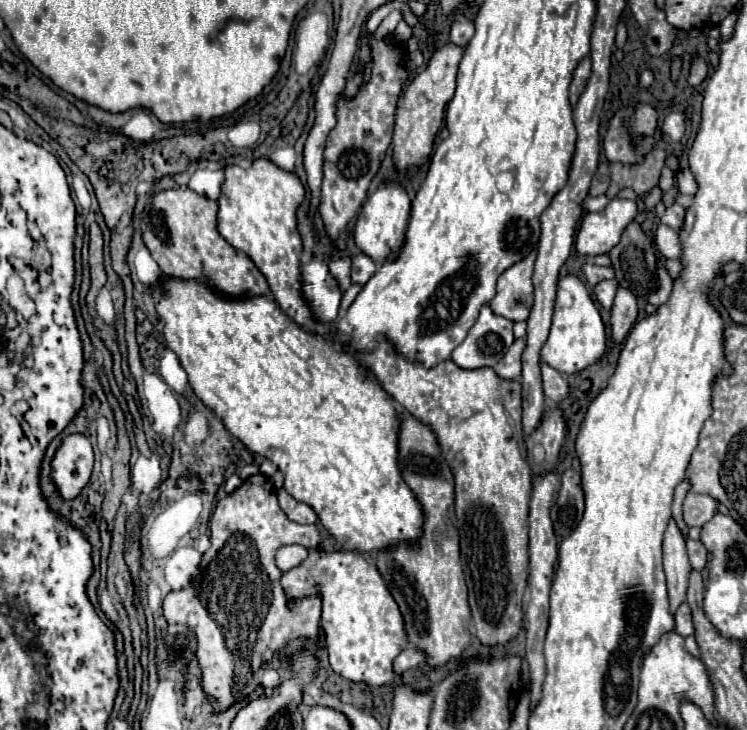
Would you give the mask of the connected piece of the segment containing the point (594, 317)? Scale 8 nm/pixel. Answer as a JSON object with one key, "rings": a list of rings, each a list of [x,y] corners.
{"rings":[[[567,274],[557,284],[557,300],[555,300],[555,314],[547,342],[541,348],[541,360],[547,362],[551,368],[559,370],[561,374],[575,374],[589,364],[597,362],[605,352],[605,326],[601,320],[599,310],[595,308],[591,294],[583,280],[573,274]]]}

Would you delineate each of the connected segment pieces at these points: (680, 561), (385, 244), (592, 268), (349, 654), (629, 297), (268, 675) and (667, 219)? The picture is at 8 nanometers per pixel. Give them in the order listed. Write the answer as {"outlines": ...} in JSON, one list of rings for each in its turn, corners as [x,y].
{"outlines":[[[[675,520],[669,522],[669,528],[667,528],[665,540],[663,540],[663,570],[665,570],[665,576],[667,576],[671,614],[675,614],[677,608],[685,602],[689,574],[691,574],[691,564],[689,564],[689,558],[687,558],[685,538],[679,532]]],[[[381,182],[373,194],[361,204],[361,210],[357,214],[357,224],[353,230],[355,244],[361,252],[365,252],[369,258],[375,262],[383,260],[393,260],[399,252],[399,248],[405,242],[405,228],[409,220],[409,210],[411,210],[411,198],[407,190],[401,184],[391,184],[391,182]]],[[[587,262],[587,264],[583,266],[583,272],[585,272],[585,276],[587,276],[589,286],[599,284],[601,280],[615,278],[615,270],[613,270],[611,266],[609,266],[609,268],[603,268],[603,266],[597,266],[597,264],[591,264],[591,262]]],[[[309,548],[307,552],[309,552],[307,558],[299,566],[283,572],[281,586],[291,606],[303,596],[321,594],[321,628],[325,632],[329,666],[333,668],[335,674],[339,674],[343,680],[349,682],[365,682],[369,686],[391,684],[395,678],[391,664],[395,656],[407,646],[407,638],[405,638],[401,612],[391,592],[387,590],[387,584],[381,578],[379,570],[371,562],[367,562],[361,554],[355,552],[337,552],[337,550],[327,552],[323,548]]],[[[619,285],[611,310],[611,332],[615,342],[623,342],[627,332],[637,322],[637,300],[631,290],[621,288],[621,310],[619,310]]],[[[269,668],[263,670],[263,688],[265,690],[273,690],[279,684],[281,684],[281,678],[279,678],[277,670],[269,670]]],[[[673,202],[673,204],[665,210],[665,214],[661,216],[661,222],[667,224],[667,226],[671,226],[675,232],[679,232],[681,226],[683,226],[683,218],[685,218],[685,208],[683,208],[679,202]]]]}

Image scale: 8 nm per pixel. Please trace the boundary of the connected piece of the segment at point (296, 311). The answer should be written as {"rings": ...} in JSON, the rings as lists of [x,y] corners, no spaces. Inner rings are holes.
{"rings":[[[257,158],[249,168],[235,164],[225,166],[225,180],[221,184],[217,230],[237,250],[247,254],[267,278],[271,296],[281,310],[299,326],[323,334],[323,324],[313,320],[309,306],[301,296],[299,284],[299,256],[301,236],[297,234],[297,206],[305,198],[305,188],[293,172],[287,172],[267,158]]]}

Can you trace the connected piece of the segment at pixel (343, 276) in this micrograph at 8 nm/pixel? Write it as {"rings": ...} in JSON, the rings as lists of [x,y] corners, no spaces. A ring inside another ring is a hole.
{"rings":[[[333,258],[333,260],[329,262],[329,272],[331,272],[331,276],[337,280],[341,292],[345,292],[345,290],[351,286],[351,278],[349,278],[351,262],[349,262],[347,258]]]}

